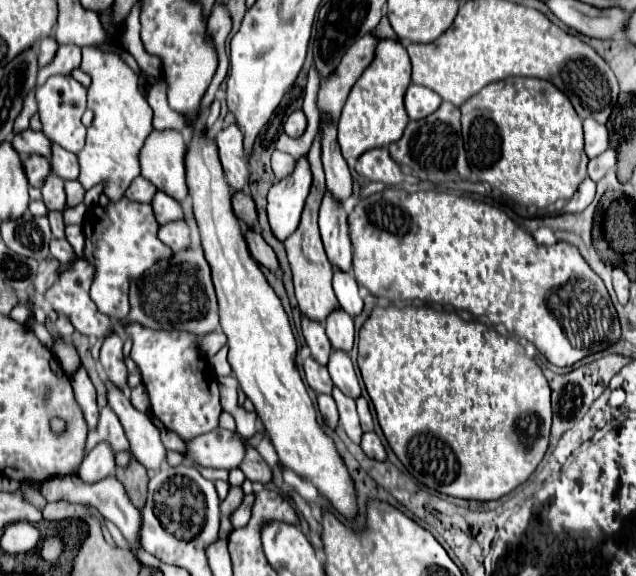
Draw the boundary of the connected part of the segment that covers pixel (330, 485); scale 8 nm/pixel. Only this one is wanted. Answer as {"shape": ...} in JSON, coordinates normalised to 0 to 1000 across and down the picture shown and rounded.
{"shape":[[[305,224],[314,234],[305,234],[302,252],[296,255],[296,276],[292,276],[292,300],[296,300],[296,328],[299,328],[299,342],[302,342],[302,356],[305,356],[305,373],[308,373],[308,387],[314,398],[314,411],[318,411],[318,429],[324,439],[324,450],[333,464],[333,484],[340,495],[340,512],[343,512],[343,530],[346,530],[346,561],[349,561],[349,575],[358,585],[358,627],[365,634],[368,651],[374,651],[371,658],[377,661],[381,679],[387,682],[387,689],[399,700],[406,724],[412,727],[418,752],[437,786],[440,807],[447,814],[462,818],[465,825],[484,832],[500,856],[535,891],[541,894],[547,905],[560,901],[563,894],[563,877],[560,877],[560,842],[525,773],[525,766],[509,752],[509,745],[500,738],[497,731],[497,710],[491,707],[491,696],[481,682],[481,672],[475,665],[475,655],[465,641],[465,589],[462,578],[456,571],[453,561],[453,547],[443,536],[440,519],[434,516],[434,509],[428,505],[428,498],[421,495],[418,481],[412,477],[409,464],[403,460],[403,453],[390,443],[390,425],[384,422],[381,411],[381,394],[377,384],[371,380],[365,356],[362,356],[362,342],[365,342],[365,328],[358,325],[352,300],[349,300],[349,286],[343,276],[343,255],[336,252],[336,245],[324,245],[321,227]]]}

